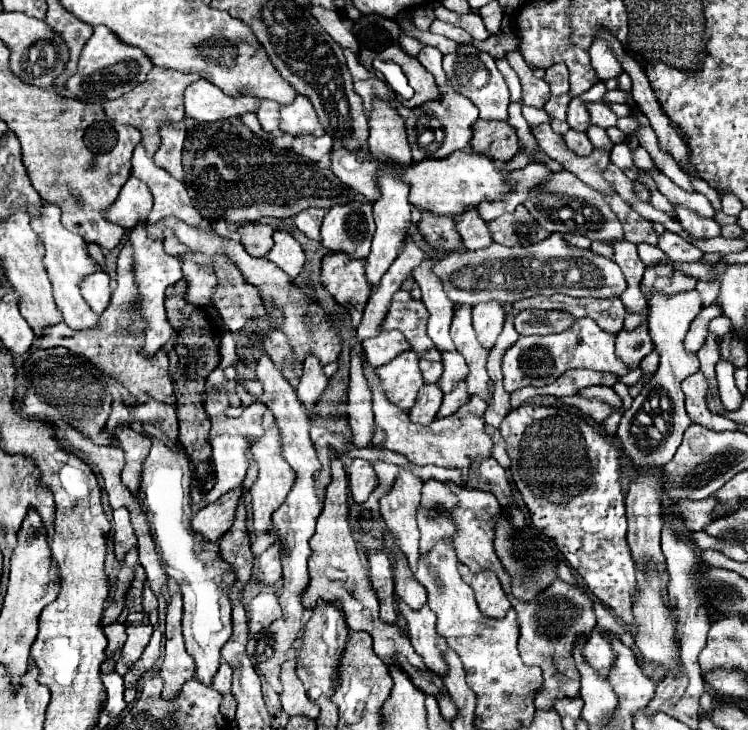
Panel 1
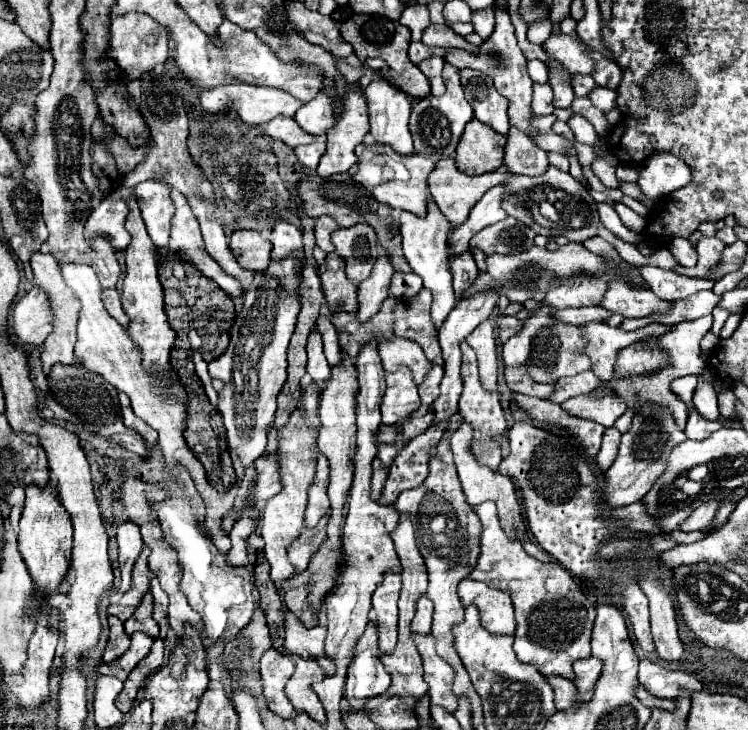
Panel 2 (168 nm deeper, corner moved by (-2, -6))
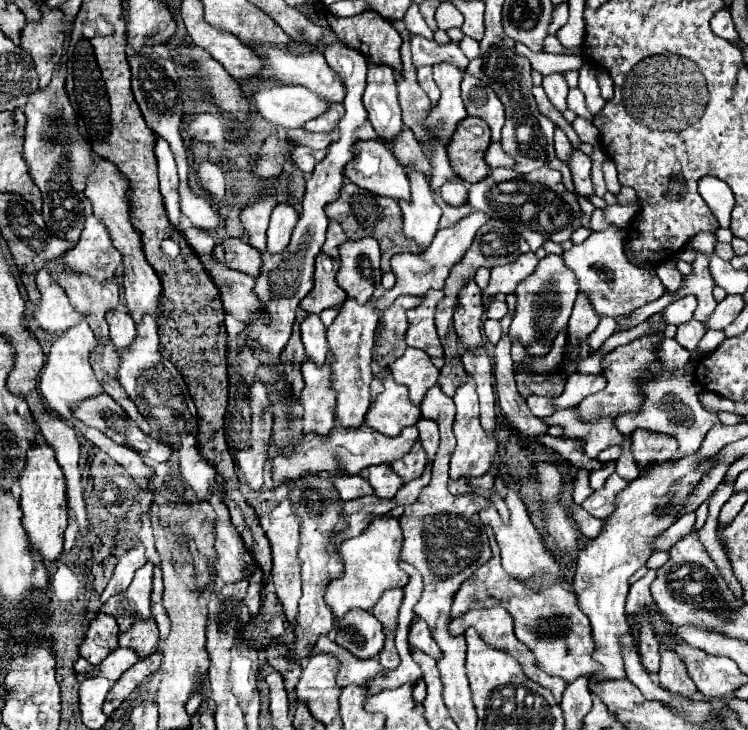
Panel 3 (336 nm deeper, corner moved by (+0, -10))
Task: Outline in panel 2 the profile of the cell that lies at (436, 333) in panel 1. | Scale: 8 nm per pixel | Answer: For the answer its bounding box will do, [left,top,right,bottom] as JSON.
[399,200,457,330]

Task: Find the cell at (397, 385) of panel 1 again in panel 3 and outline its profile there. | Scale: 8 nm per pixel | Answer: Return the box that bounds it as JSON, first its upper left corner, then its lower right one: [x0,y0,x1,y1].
[365,376,421,436]

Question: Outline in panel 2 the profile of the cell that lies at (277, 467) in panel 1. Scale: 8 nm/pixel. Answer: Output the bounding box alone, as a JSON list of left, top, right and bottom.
[261,384,319,580]

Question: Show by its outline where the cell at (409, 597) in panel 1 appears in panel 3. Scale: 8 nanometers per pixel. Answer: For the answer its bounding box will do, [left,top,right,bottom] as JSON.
[409,618,441,660]

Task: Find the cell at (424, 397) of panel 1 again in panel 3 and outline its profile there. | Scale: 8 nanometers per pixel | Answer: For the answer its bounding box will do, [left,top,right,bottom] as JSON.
[271,426,419,486]

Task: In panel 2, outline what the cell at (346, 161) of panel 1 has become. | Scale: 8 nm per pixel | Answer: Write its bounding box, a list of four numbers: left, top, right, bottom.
[349,144,435,218]

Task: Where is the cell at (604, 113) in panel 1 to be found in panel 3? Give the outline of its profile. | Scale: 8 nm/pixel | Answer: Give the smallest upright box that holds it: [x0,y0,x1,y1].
[567,88,593,120]

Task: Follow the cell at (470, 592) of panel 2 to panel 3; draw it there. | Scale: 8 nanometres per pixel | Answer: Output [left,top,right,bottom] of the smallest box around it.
[449,606,565,702]

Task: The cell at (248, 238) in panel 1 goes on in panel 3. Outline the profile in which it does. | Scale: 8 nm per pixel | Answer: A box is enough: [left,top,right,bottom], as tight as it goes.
[213,238,263,278]

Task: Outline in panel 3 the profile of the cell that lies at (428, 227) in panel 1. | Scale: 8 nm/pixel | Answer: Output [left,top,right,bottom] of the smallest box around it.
[454,282,483,350]

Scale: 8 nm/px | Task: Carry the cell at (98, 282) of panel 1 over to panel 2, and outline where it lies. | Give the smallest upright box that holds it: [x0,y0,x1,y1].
[101,288,127,328]

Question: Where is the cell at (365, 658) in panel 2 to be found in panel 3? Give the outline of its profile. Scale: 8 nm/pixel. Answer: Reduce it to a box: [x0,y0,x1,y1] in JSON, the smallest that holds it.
[335,610,385,658]

